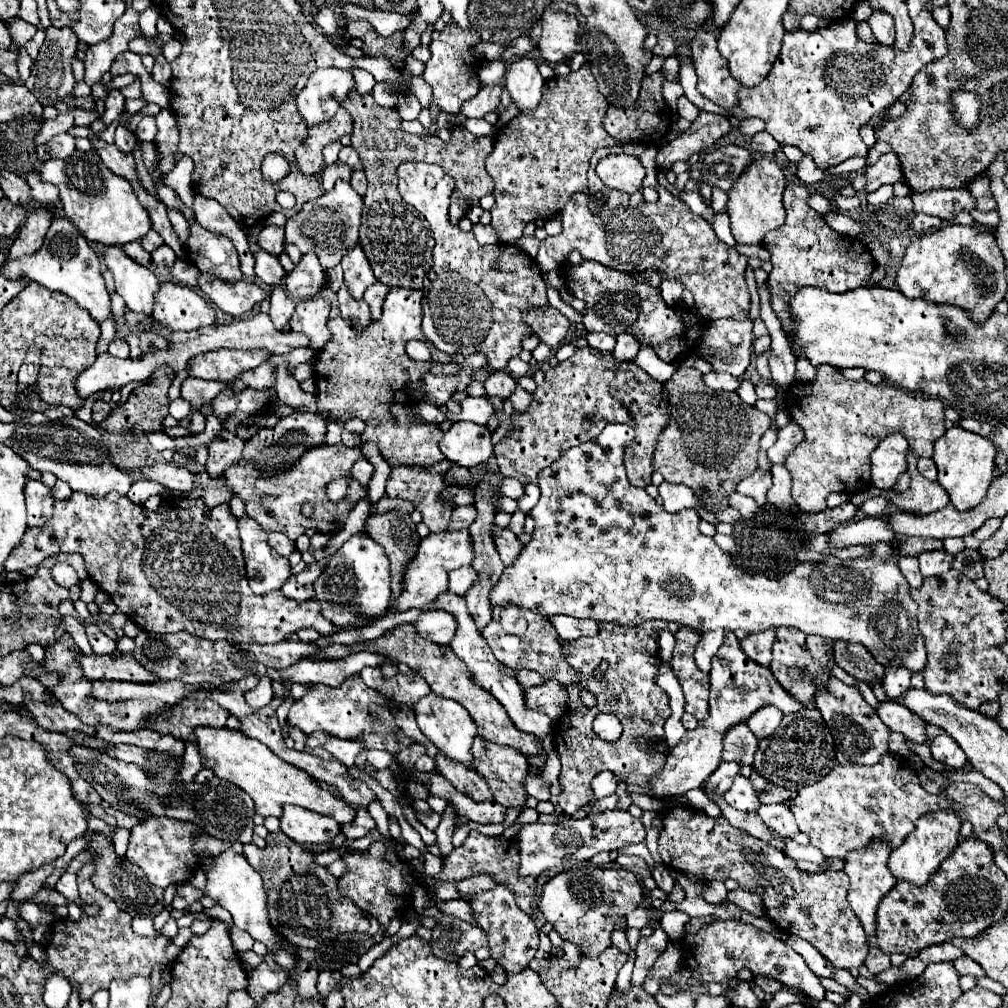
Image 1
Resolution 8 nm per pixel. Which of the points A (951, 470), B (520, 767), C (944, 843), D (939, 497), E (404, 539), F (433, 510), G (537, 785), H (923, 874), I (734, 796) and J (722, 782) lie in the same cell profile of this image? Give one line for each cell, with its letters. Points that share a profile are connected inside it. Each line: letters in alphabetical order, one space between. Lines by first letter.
A
B
C H
D
E
F
G
I
J

